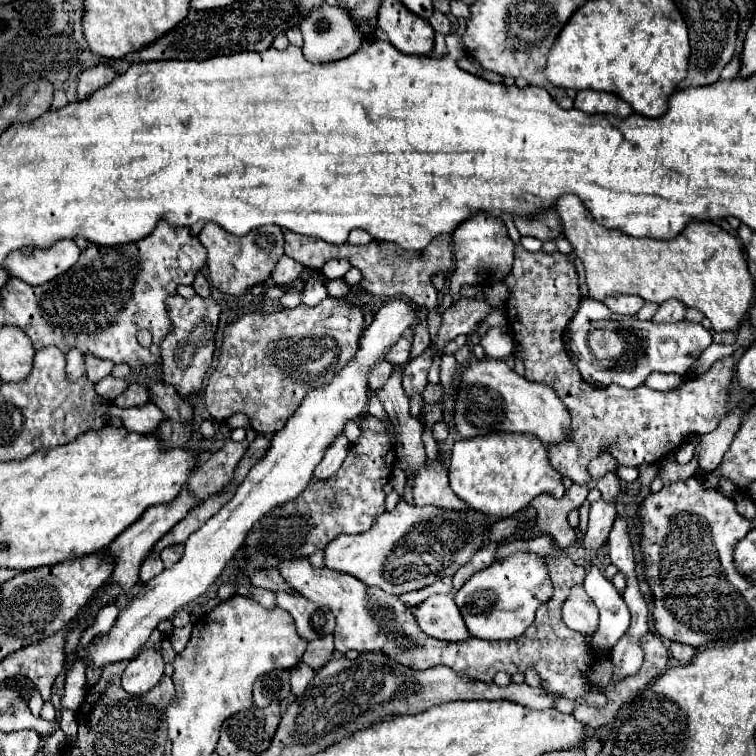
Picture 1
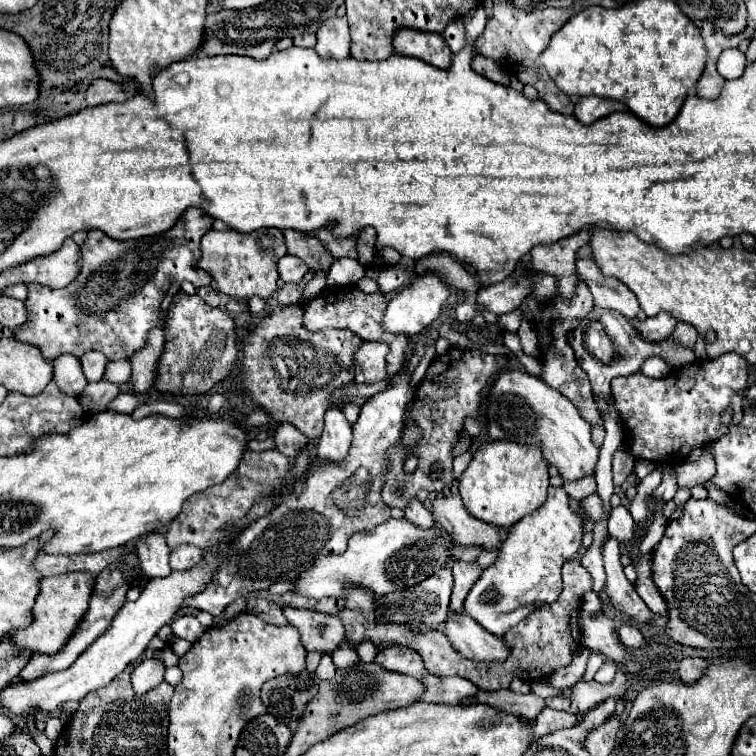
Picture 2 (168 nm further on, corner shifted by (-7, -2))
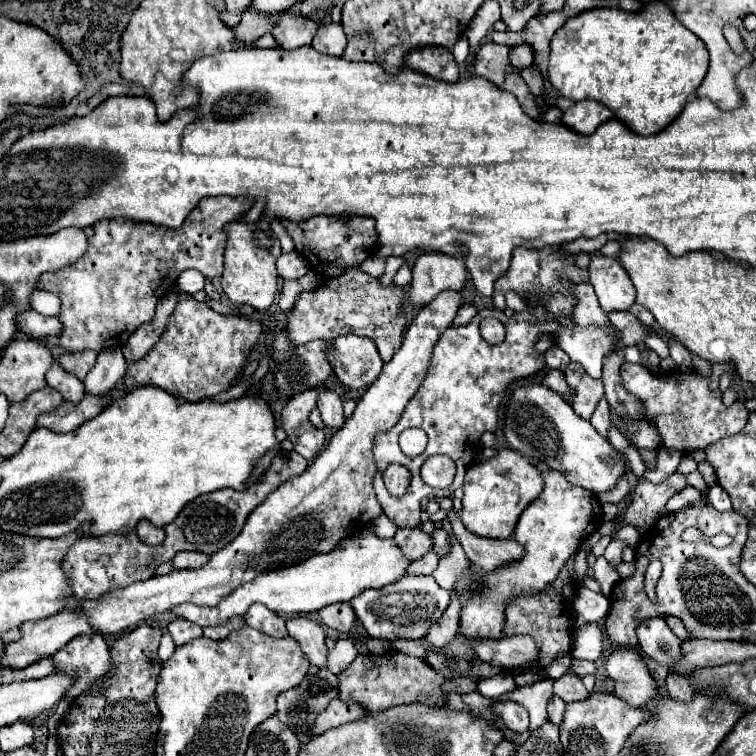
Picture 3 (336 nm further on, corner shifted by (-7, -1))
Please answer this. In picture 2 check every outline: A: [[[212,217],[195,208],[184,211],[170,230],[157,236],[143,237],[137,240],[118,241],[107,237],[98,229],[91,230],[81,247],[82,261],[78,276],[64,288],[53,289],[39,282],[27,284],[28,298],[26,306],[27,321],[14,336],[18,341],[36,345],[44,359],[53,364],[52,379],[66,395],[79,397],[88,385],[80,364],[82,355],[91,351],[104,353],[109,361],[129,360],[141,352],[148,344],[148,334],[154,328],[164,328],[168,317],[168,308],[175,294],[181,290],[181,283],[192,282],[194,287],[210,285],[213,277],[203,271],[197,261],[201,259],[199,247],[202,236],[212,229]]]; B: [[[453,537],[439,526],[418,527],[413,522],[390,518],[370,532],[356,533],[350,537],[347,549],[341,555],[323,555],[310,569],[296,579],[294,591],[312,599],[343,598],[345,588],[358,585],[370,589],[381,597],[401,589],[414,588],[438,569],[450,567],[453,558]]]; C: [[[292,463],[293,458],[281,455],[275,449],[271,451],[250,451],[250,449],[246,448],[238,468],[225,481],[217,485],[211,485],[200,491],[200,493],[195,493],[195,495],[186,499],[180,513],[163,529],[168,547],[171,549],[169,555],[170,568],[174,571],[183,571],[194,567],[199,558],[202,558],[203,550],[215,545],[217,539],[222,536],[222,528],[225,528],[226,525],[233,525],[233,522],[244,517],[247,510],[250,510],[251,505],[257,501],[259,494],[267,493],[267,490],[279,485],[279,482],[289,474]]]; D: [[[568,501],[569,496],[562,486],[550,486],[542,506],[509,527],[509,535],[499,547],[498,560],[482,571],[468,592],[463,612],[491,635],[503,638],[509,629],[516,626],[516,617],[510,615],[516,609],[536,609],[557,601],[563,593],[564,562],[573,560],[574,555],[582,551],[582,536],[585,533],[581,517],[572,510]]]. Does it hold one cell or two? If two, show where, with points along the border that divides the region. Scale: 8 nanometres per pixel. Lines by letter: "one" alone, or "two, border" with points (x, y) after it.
A: two, border (78, 358), (71, 353), (63, 353), (59, 354), (52, 362)
B: one
C: two, border (203, 549), (194, 544), (182, 543), (171, 550)
D: one

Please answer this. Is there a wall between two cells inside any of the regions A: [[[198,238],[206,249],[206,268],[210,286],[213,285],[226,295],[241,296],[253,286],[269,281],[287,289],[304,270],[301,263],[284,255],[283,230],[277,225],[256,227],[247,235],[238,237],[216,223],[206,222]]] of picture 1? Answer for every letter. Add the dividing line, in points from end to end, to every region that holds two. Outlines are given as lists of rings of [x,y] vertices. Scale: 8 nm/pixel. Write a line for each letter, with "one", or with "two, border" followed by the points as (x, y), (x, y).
A: two, border (283, 254), (276, 261), (269, 276), (270, 280)

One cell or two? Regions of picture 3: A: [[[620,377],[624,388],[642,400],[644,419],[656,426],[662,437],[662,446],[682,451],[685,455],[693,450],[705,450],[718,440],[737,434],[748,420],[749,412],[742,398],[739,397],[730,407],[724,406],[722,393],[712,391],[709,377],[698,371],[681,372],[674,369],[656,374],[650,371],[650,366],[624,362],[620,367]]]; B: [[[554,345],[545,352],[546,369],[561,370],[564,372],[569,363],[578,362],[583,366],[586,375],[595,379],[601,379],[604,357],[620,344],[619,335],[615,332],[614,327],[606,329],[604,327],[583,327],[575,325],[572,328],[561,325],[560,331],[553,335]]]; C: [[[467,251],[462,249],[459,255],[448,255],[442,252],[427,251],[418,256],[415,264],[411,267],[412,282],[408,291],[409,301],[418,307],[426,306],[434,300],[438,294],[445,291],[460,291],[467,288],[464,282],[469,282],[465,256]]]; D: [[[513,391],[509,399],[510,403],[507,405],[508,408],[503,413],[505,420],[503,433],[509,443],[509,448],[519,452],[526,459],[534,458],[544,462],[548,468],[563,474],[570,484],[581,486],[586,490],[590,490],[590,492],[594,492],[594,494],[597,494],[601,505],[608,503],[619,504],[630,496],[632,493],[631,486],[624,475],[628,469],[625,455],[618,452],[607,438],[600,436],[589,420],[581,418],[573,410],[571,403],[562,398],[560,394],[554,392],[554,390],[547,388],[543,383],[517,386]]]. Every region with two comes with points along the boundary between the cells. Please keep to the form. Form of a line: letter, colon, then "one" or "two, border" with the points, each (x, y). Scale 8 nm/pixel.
A: one
B: two, border (554, 345), (557, 345), (571, 361)
C: one
D: two, border (624, 476), (614, 487), (597, 495)

